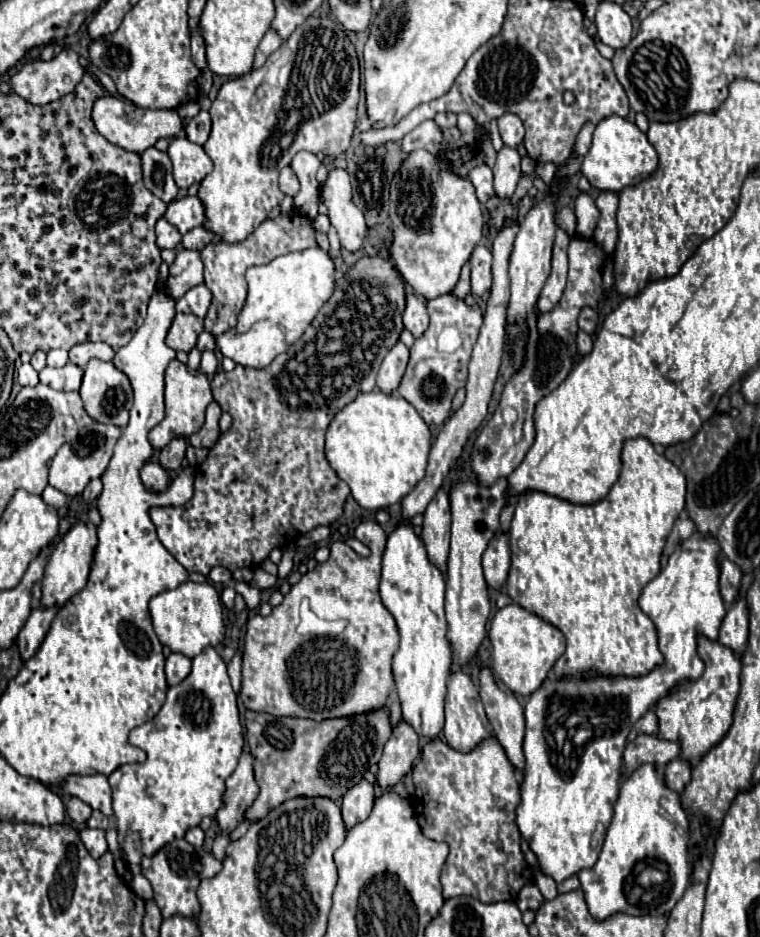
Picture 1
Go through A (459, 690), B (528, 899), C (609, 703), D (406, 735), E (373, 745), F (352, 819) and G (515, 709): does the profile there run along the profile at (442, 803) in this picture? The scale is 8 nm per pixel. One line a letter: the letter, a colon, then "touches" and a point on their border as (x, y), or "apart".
A: touches (459, 750)
B: touches (520, 890)
C: touches (516, 809)
D: touches (418, 758)
E: apart
F: apart
G: touches (505, 753)

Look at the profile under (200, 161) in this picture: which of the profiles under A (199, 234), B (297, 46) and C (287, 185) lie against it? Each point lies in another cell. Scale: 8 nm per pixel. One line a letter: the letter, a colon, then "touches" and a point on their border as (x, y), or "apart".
A: apart
B: touches (210, 160)
C: apart

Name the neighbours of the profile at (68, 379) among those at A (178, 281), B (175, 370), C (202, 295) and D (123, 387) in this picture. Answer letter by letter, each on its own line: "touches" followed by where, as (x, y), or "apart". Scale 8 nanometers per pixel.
A: apart
B: apart
C: apart
D: touches (81, 380)

